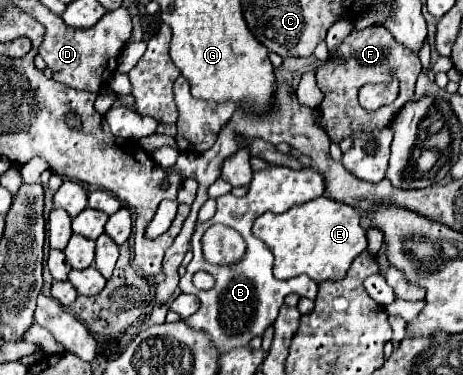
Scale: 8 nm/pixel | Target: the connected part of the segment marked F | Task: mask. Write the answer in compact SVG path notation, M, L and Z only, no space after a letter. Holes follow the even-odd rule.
M366 27L364 31L352 31L332 53L330 59L340 57L344 63L326 63L316 69L318 75L318 89L324 93L324 101L320 105L322 113L322 125L332 141L340 141L342 137L350 137L352 131L358 129L382 129L392 123L394 115L404 107L406 101L414 95L416 79L422 71L422 63L414 51L410 51L406 45L400 45L392 33L382 27ZM392 73L400 83L400 93L394 103L380 107L378 111L366 111L358 105L358 91L364 83L390 83Z

